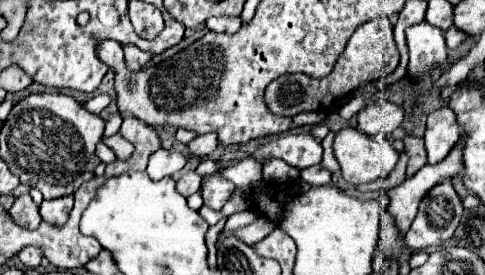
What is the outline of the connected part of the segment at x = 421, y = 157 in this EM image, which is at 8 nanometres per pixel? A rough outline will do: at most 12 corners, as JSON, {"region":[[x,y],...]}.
{"region":[[413,134],[403,138],[409,156],[407,176],[411,178],[427,164],[423,138]]}

